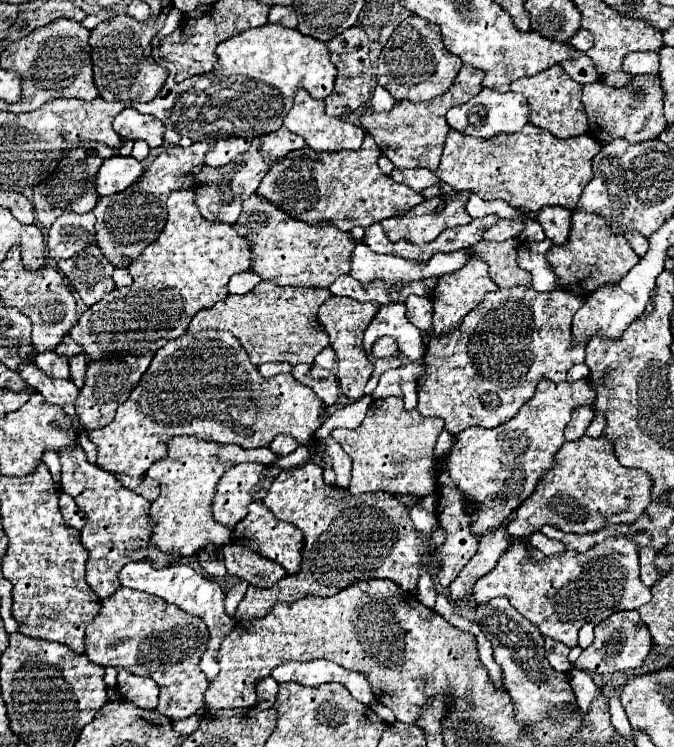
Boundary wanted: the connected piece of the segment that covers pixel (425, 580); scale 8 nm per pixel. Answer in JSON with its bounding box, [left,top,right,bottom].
[417,570,437,608]

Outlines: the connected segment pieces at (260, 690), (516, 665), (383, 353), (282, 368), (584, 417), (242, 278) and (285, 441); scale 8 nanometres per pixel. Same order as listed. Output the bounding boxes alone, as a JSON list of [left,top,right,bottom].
[[255,676,277,710],[475,596,575,724],[372,336,397,358],[259,362,291,378],[565,406,593,440],[229,272,261,294],[269,434,299,456]]

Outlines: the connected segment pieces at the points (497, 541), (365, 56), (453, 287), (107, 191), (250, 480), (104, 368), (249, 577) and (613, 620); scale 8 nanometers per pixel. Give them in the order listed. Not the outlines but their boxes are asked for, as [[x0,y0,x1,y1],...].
[[449,510,515,604],[325,26,373,118],[431,258,497,334],[95,156,143,196],[213,464,281,530],[75,354,153,432],[223,542,285,588],[575,610,653,674]]

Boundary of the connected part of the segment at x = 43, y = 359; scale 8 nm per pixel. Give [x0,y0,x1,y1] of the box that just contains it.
[35,352,69,378]

